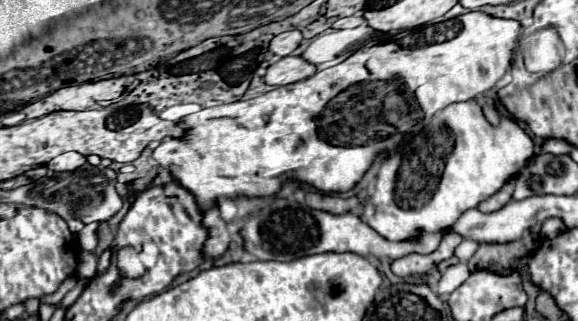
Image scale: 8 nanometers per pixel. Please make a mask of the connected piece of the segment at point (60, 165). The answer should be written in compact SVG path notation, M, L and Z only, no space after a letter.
M63 152L57 158L53 158L47 168L55 170L55 172L73 172L75 168L85 164L85 156L81 156L79 152Z

